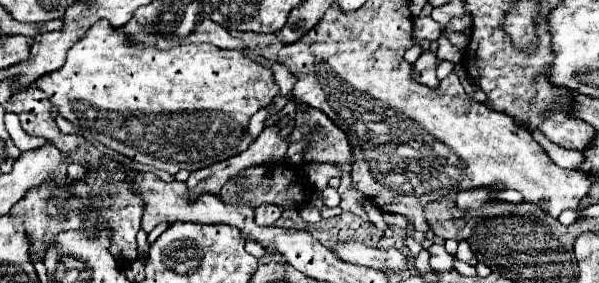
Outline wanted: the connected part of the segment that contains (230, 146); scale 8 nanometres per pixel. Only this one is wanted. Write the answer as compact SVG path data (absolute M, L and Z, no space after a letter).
M109 23L93 25L67 53L67 65L53 71L51 77L45 75L37 79L35 87L49 97L63 119L91 131L93 139L107 149L171 175L181 169L197 171L243 153L245 147L255 141L247 131L251 115L267 107L279 95L273 71L237 49L227 51L209 43L179 45L169 51L137 47L123 37L121 29L113 29Z

